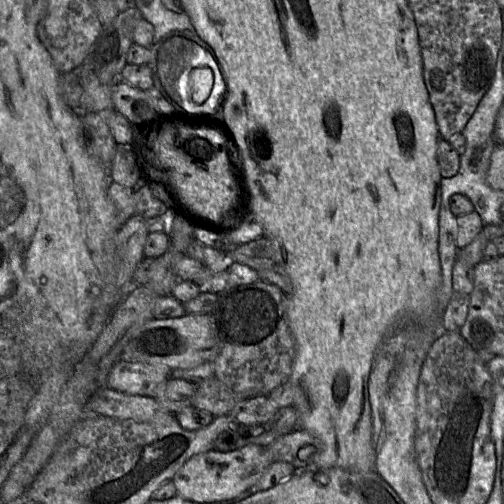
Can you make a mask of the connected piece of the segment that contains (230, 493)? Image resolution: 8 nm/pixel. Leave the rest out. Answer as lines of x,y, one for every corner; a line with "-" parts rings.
249,444
231,451
208,450
191,457
177,471
172,481
176,486
177,495
186,500
198,503
229,501
253,487
271,464
267,448
258,444

